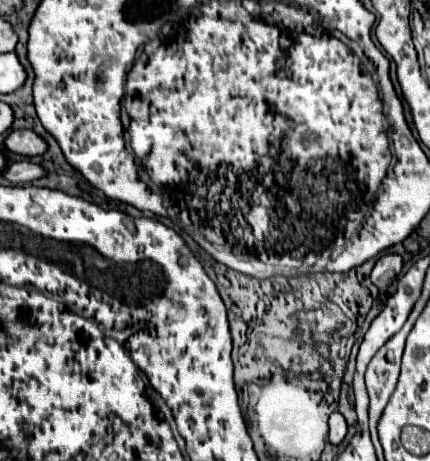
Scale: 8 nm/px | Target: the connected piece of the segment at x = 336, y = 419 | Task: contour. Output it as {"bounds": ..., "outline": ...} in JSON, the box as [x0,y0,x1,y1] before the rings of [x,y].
{"bounds":[328,411,346,445],"outline":[[[334,411],[334,413],[330,415],[328,427],[330,427],[328,441],[330,441],[332,445],[340,445],[340,443],[344,441],[344,437],[346,437],[346,421],[344,421],[344,417],[342,417],[338,411]]]}

